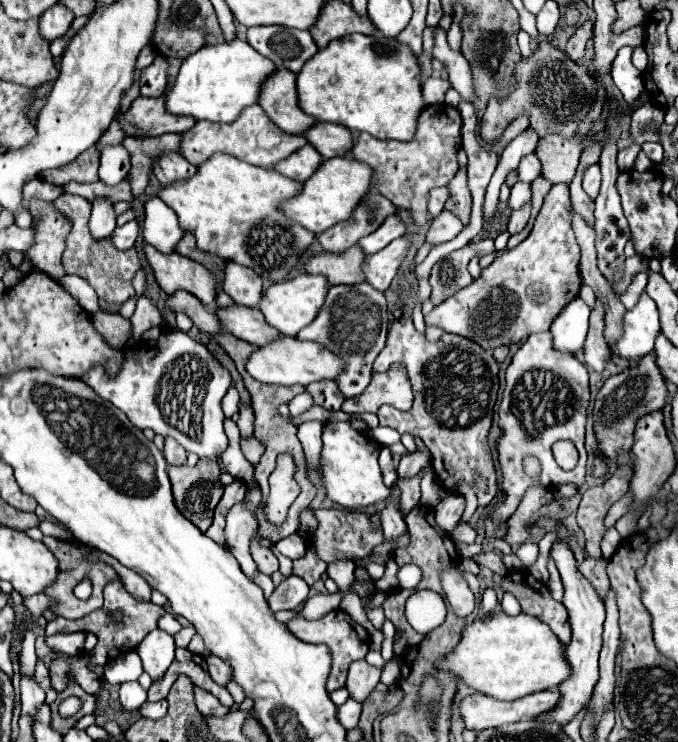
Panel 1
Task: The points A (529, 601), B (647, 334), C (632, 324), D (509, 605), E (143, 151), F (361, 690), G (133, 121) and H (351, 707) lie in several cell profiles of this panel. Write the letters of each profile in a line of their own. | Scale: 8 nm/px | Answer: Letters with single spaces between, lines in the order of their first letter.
A
B C
D
E
F
G
H

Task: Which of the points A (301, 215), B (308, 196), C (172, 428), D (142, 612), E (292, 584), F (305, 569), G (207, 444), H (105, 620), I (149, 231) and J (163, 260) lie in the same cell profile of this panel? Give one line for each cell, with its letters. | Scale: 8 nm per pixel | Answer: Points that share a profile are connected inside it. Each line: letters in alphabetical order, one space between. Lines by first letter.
A B
C G
D H
E
F
I
J

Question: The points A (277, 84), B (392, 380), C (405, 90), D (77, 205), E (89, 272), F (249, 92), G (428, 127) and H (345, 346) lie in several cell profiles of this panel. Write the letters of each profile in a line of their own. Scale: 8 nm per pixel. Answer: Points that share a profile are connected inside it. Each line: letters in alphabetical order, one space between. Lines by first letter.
A
B
C
D E
F
G
H

